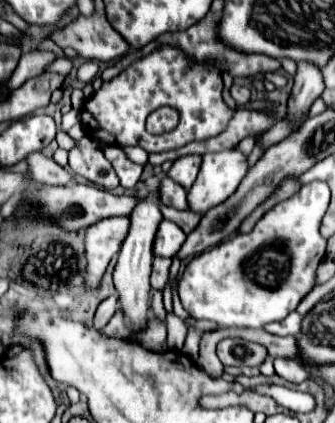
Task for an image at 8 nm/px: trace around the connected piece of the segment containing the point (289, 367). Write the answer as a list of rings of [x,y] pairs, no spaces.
[[[277,357],[275,359],[275,371],[283,379],[287,379],[291,383],[301,383],[301,381],[305,381],[305,379],[311,377],[309,371],[307,371],[307,367],[301,361],[297,361],[297,359],[279,359]]]

